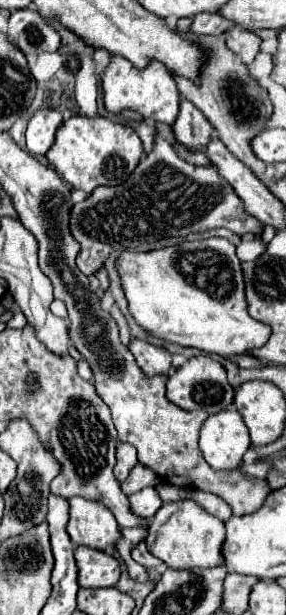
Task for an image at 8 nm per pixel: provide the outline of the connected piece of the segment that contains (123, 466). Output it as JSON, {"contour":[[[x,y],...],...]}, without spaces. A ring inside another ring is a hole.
{"contour":[[[117,443],[117,465],[113,469],[115,477],[119,481],[125,481],[129,471],[137,465],[137,451],[133,451],[133,445],[129,443]]]}

